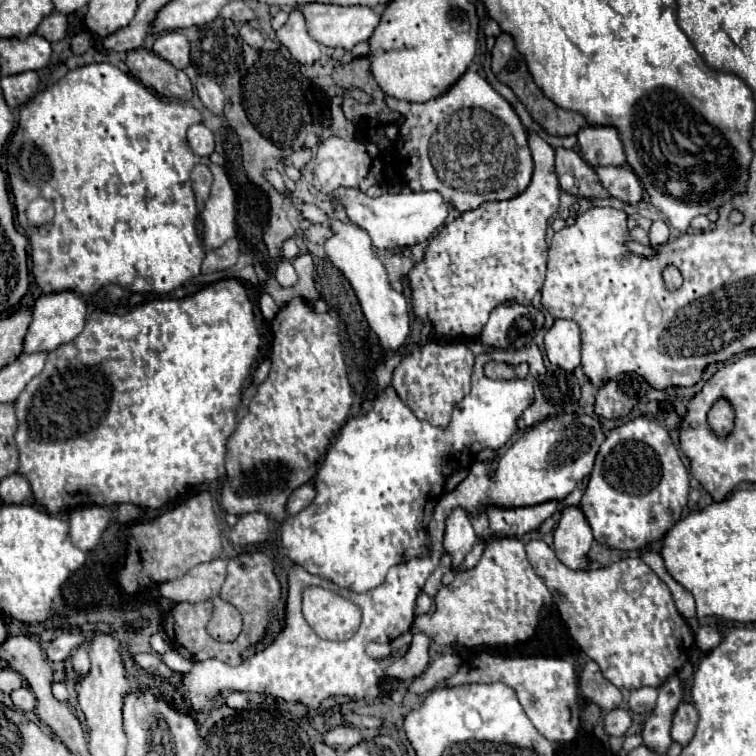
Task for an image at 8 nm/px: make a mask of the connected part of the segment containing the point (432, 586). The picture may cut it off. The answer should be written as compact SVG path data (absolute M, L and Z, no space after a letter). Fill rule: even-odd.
M444 555L442 557L442 561L440 561L440 565L434 569L434 573L426 579L426 583L424 583L424 591L428 593L428 595L436 595L438 593L438 589L440 589L440 585L442 585L442 575L446 573L450 569L450 555Z

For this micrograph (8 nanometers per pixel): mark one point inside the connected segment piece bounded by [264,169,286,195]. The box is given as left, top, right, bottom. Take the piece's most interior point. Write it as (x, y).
(274, 178)

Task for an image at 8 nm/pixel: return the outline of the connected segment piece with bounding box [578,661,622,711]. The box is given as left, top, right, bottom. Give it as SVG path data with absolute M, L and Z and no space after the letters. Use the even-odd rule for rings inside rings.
M588 661L586 667L582 669L578 687L588 701L596 703L604 711L612 711L622 703L620 689L602 675L600 667L594 661Z

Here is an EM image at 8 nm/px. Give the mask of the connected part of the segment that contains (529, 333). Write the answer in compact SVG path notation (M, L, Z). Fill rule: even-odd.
M498 305L480 333L480 343L494 349L520 351L536 337L544 325L544 313L532 305ZM510 329L510 333L508 333Z

